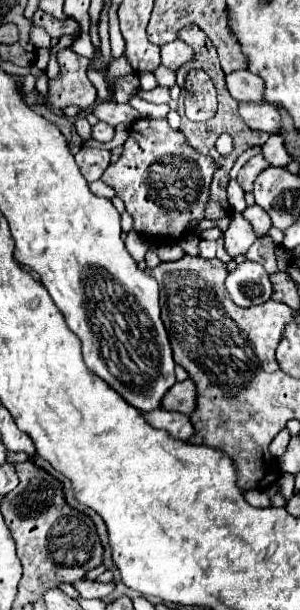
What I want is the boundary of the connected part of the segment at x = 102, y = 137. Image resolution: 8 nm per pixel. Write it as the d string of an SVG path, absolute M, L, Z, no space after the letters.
M97 122L95 126L93 126L93 130L91 130L91 136L93 136L93 140L97 140L97 142L109 142L111 138L113 138L113 126L109 126L107 122Z

